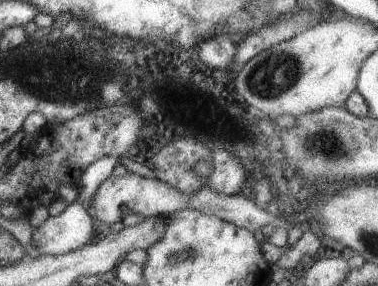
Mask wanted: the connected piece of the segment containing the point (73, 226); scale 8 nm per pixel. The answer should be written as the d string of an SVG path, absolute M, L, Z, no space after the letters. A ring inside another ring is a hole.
M74 200L59 215L49 216L39 227L33 228L32 241L38 253L59 256L78 250L93 240L94 223L80 200Z

